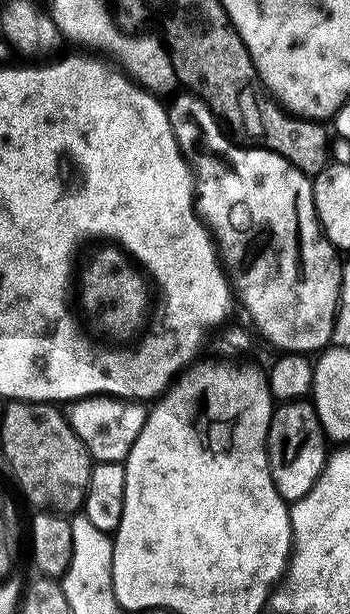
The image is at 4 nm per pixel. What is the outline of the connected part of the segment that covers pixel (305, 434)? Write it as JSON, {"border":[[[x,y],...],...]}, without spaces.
{"border":[[[300,397],[274,406],[269,426],[269,472],[282,499],[296,501],[313,488],[327,462],[325,443],[327,436],[312,402]]]}

